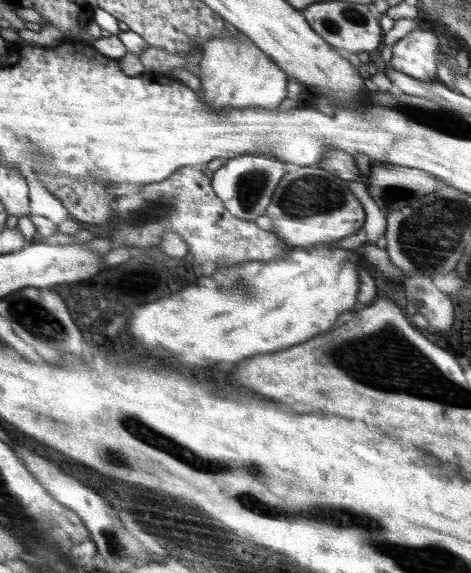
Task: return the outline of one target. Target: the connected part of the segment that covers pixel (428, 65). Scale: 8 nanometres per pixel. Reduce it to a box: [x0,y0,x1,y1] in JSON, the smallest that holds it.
[391,30,439,83]

